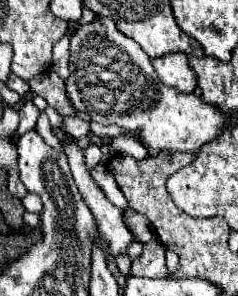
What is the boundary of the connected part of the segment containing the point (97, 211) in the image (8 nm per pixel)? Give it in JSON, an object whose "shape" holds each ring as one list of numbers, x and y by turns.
{"shape":[[69,138,67,144,63,144,75,184,79,188,79,192,83,194,85,204,91,208,97,224,99,224,99,232,101,236,109,242,109,254,117,256,119,252,127,252,129,242,133,240,131,232,125,228,123,220,121,220,121,210,117,206,113,206,105,194,101,192,101,188,93,182,89,170,85,168,85,158,83,158,83,150,75,144,73,138]]}

